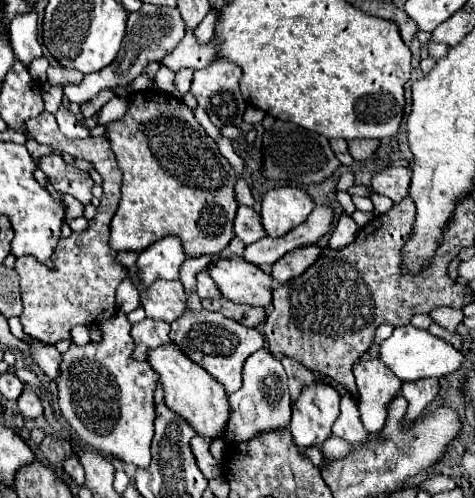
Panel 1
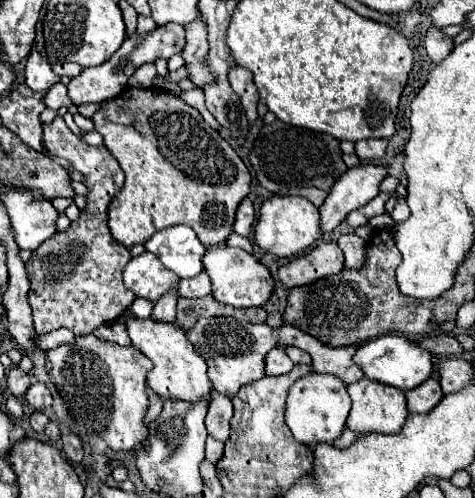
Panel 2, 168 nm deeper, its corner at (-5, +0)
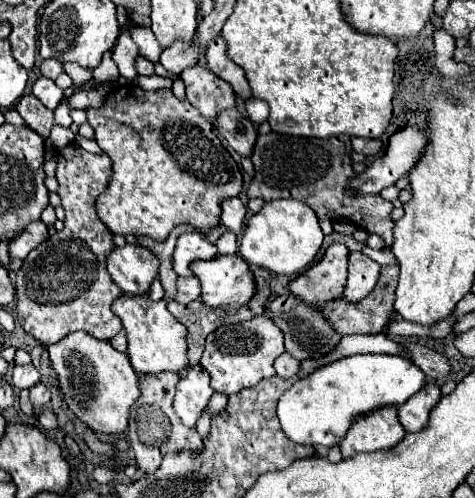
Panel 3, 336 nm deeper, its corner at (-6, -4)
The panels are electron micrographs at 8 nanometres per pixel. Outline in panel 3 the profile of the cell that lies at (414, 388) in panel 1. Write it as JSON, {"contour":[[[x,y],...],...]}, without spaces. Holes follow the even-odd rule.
{"contour":[[[429,382],[415,396],[411,396],[407,404],[401,404],[399,422],[403,424],[405,432],[419,432],[421,428],[425,428],[429,420],[429,412],[439,402],[439,398],[441,398],[439,386],[435,382]]]}

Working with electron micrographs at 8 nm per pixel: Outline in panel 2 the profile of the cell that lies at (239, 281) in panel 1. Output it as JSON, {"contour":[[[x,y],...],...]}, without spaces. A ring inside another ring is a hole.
{"contour":[[[230,246],[208,248],[202,262],[204,262],[204,272],[212,280],[214,298],[222,300],[224,304],[232,304],[234,308],[264,306],[274,292],[274,278],[270,276],[270,270],[262,262],[258,262],[252,254],[240,248],[230,248]]]}

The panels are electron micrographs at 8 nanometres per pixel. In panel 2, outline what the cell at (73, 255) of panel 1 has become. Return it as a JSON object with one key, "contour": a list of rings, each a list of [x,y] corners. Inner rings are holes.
{"contour":[[[56,116],[50,124],[42,124],[42,128],[44,148],[52,156],[70,160],[72,166],[86,176],[90,194],[86,198],[88,206],[82,210],[80,220],[72,222],[68,230],[56,232],[50,240],[42,242],[26,262],[26,272],[30,278],[28,300],[38,334],[48,334],[66,326],[76,336],[82,336],[90,334],[96,326],[114,322],[136,298],[122,280],[122,270],[130,262],[132,254],[126,246],[118,244],[108,230],[108,206],[124,186],[124,172],[106,146],[90,146],[88,142],[80,140],[60,116]]]}

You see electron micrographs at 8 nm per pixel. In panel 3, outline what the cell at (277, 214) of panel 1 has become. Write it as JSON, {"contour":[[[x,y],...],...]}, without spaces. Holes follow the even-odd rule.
{"contour":[[[269,200],[263,208],[253,214],[245,226],[239,254],[247,264],[261,266],[273,274],[297,274],[303,272],[311,260],[315,258],[317,250],[321,248],[323,232],[319,220],[307,204],[301,200]]]}

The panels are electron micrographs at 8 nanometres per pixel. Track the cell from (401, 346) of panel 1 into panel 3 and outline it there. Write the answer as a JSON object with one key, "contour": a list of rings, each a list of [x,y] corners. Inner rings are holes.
{"contour":[[[355,354],[321,366],[313,374],[297,380],[281,396],[277,406],[281,426],[295,444],[339,446],[357,416],[367,416],[385,406],[401,406],[423,388],[425,376],[413,366],[403,356],[387,354]]]}

